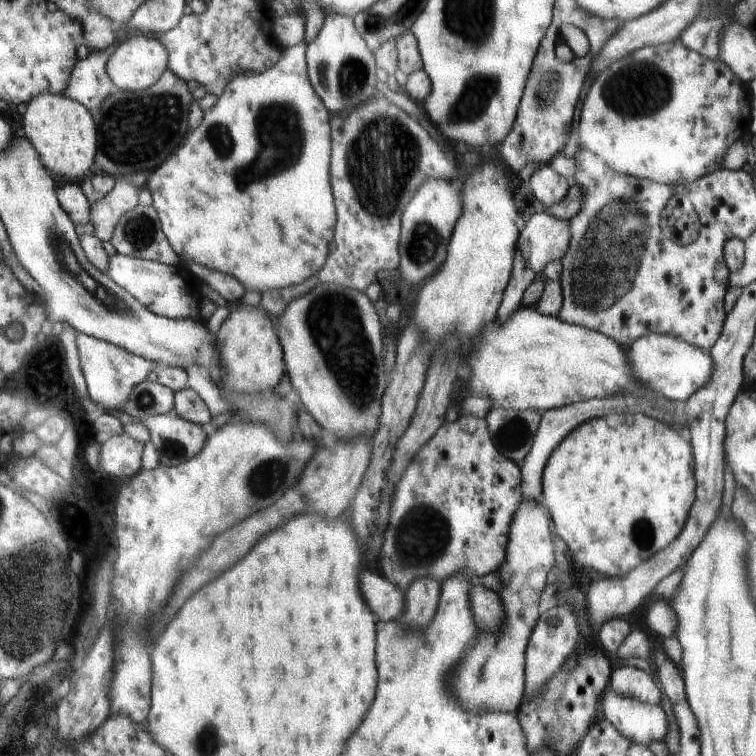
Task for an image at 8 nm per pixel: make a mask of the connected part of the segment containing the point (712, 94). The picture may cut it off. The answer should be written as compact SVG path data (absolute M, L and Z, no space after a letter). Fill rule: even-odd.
M669 42L668 44L643 46L627 57L610 63L595 76L590 90L588 90L586 97L581 101L580 124L578 128L580 148L599 156L604 161L604 164L607 164L612 170L628 176L662 183L671 188L673 186L686 185L692 181L698 181L700 177L713 173L719 168L724 153L738 141L738 138L748 128L750 116L746 116L744 112L750 108L748 106L750 102L748 102L748 98L746 98L746 94L742 90L740 81L720 59L708 60L708 58L704 58L704 55L701 55L699 52L685 47L683 43L676 44L676 42Z

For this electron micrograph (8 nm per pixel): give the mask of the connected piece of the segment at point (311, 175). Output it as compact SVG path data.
M299 42L282 50L280 60L263 73L244 72L236 75L226 85L216 104L203 113L202 124L198 128L190 129L182 144L182 150L176 152L176 156L170 156L156 172L153 171L148 175L146 187L152 192L164 234L178 256L181 256L184 263L194 261L222 273L230 272L244 285L246 292L276 290L300 284L310 276L314 276L328 258L328 244L332 240L336 224L330 166L328 166L328 160L331 160L331 114L312 86L310 75L307 73L306 50L307 43Z

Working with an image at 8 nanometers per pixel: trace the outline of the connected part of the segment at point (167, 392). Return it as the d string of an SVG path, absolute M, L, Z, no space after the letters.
M150 380L144 381L139 384L132 393L131 400L127 405L126 414L128 419L142 420L154 415L163 415L169 413L175 408L175 392L168 387L162 386L160 382L151 382Z

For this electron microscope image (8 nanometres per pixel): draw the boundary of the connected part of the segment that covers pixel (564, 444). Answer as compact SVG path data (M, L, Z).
M635 413L634 422L630 428L618 426L618 428L610 430L604 417L596 417L571 430L552 451L542 473L539 502L547 506L551 512L552 522L555 522L556 534L566 542L567 555L571 562L578 562L580 566L592 568L592 570L606 574L606 576L627 576L638 565L642 565L644 561L654 557L659 550L678 540L679 534L686 528L687 518L690 516L692 505L695 504L694 488L698 488L694 482L694 461L690 444L676 430L672 430L670 425L659 419L650 418L642 413Z

